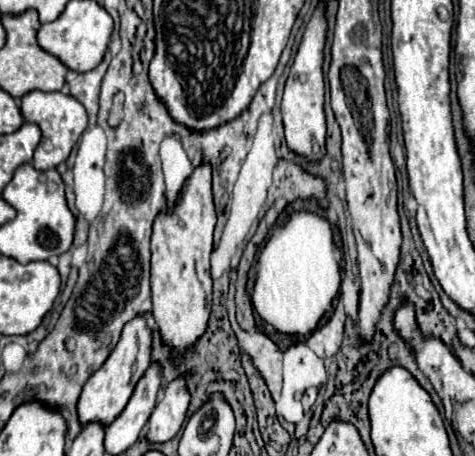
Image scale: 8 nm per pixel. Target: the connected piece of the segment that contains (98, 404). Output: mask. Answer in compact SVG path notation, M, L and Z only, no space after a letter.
M143 316L133 318L129 324L125 324L123 334L111 356L105 360L105 364L87 380L83 386L79 404L77 404L77 416L79 424L87 426L91 422L99 422L103 426L109 426L127 406L137 382L145 374L145 370L151 364L151 330L145 324Z

